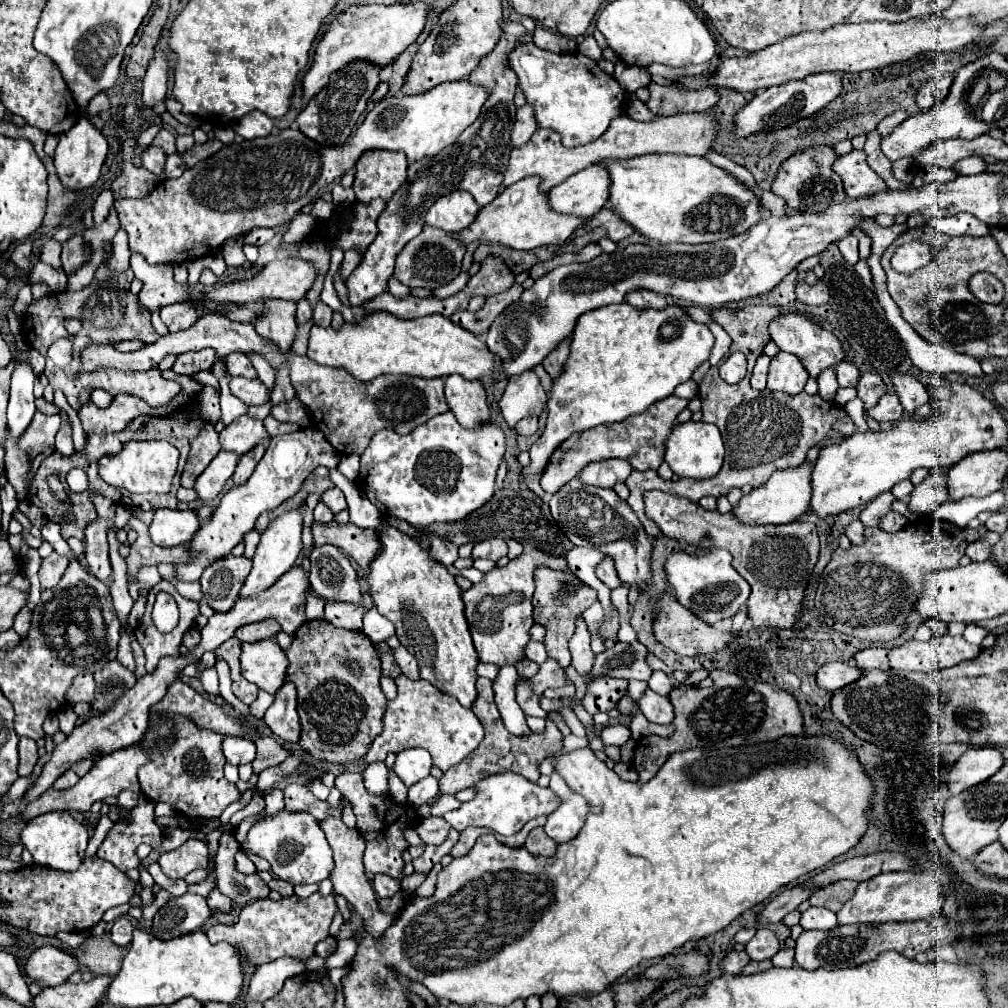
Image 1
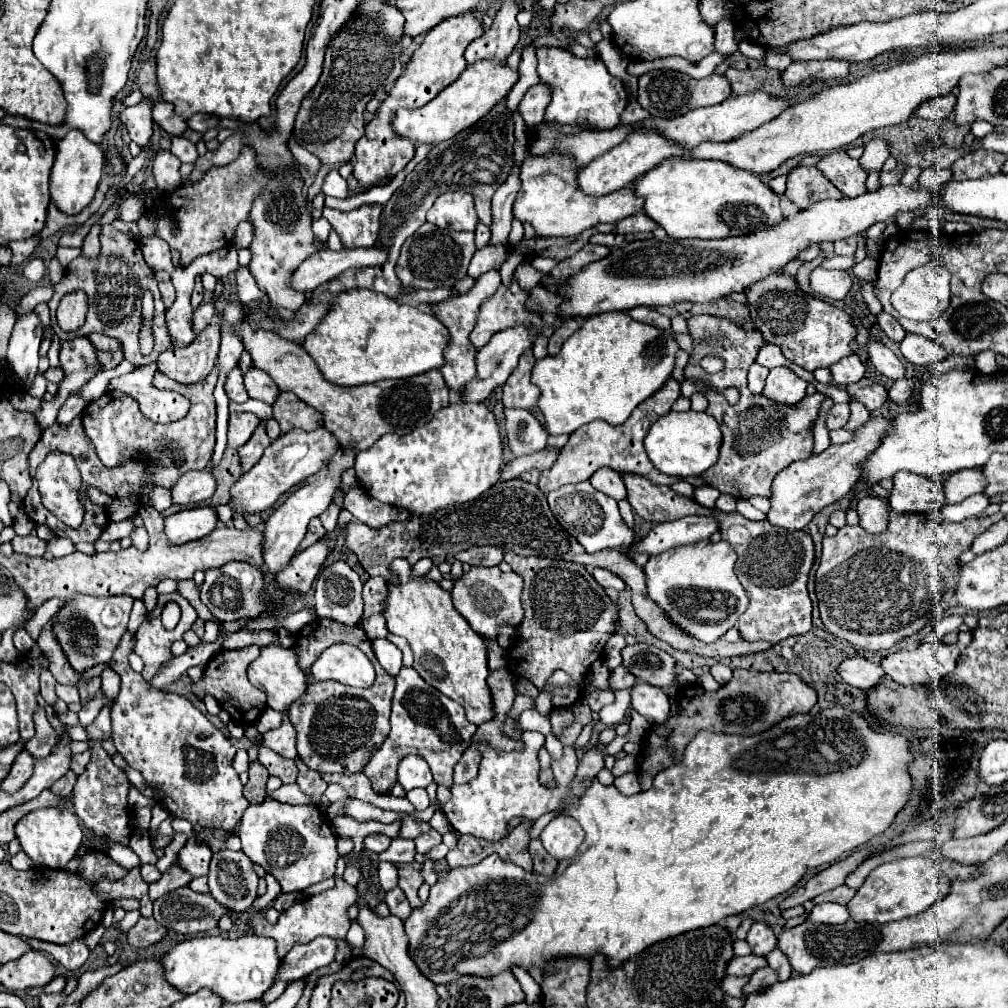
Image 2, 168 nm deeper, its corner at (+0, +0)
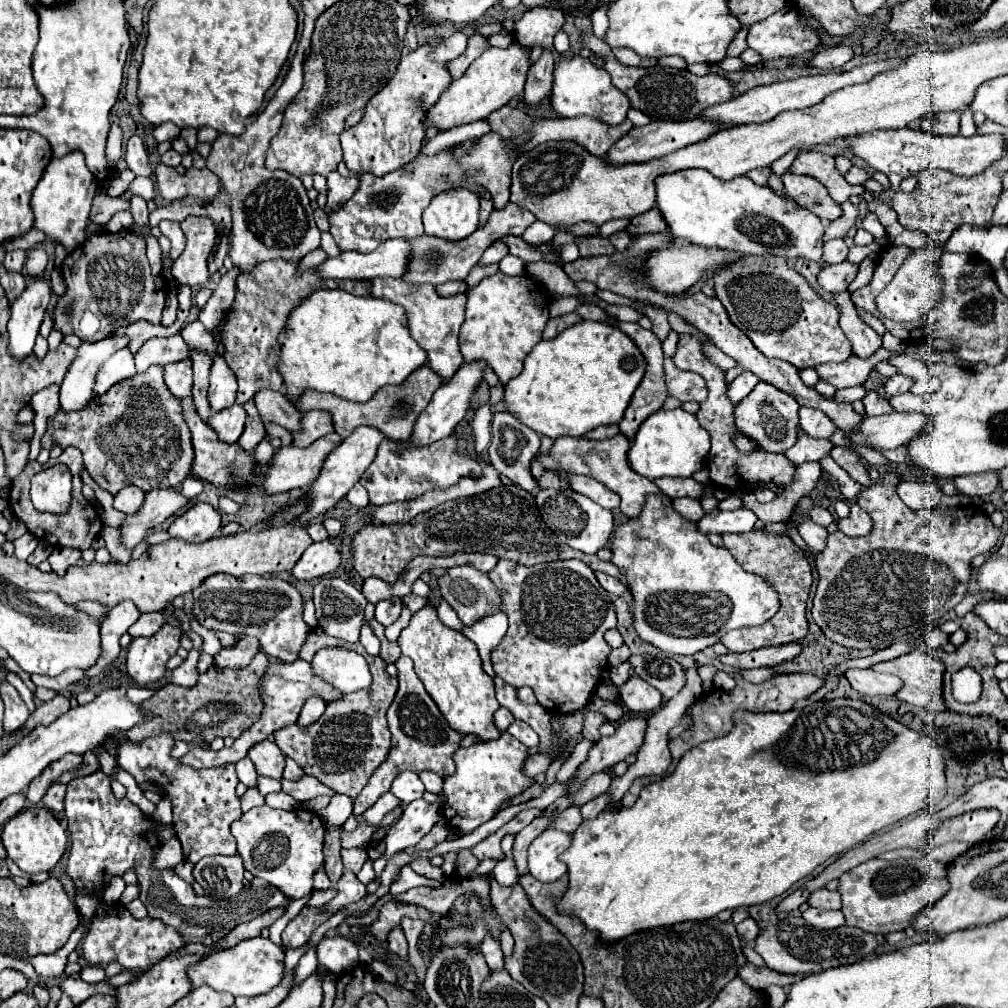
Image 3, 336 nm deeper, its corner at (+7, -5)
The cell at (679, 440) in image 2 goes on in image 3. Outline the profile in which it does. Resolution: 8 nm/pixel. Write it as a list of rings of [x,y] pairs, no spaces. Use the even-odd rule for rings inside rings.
[[[662,408],[640,424],[636,436],[630,440],[626,458],[630,468],[636,474],[646,476],[648,480],[656,480],[662,476],[686,478],[698,472],[700,468],[704,468],[708,452],[710,452],[710,436],[698,424],[694,414],[688,414],[682,408],[676,408],[676,410]]]

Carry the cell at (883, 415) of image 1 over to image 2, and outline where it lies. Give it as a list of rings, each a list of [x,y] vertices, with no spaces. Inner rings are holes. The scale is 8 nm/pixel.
[[[899,379],[889,389],[889,401],[893,405],[905,405],[913,395],[913,381],[911,379]]]

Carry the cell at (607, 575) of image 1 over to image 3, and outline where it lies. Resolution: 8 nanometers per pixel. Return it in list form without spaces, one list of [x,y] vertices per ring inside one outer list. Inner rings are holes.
[[[596,572],[596,578],[598,578],[598,582],[602,584],[602,588],[608,592],[608,594],[624,594],[628,588],[624,586],[624,582],[620,582],[618,578],[614,578],[614,576],[608,576],[608,574],[604,574],[604,572]]]

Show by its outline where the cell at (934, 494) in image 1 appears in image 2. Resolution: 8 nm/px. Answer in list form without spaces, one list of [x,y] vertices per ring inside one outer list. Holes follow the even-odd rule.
[[[971,469],[971,471],[957,471],[955,475],[949,475],[943,481],[943,489],[945,489],[945,499],[947,503],[959,503],[969,495],[981,493],[985,487],[985,479],[983,473],[979,469]]]

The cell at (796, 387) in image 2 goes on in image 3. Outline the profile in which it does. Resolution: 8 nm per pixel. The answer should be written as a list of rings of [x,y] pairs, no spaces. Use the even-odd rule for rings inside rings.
[[[758,382],[756,388],[736,404],[736,428],[764,452],[774,450],[776,454],[784,454],[798,438],[798,408],[798,402],[790,394],[766,382]]]

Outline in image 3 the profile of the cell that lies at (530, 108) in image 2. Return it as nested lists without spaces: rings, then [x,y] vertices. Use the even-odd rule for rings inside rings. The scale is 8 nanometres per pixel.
[[[544,48],[540,58],[528,70],[528,80],[522,96],[528,106],[540,104],[540,100],[544,100],[550,94],[552,80],[554,80],[552,74],[554,74],[554,54],[550,48]]]

